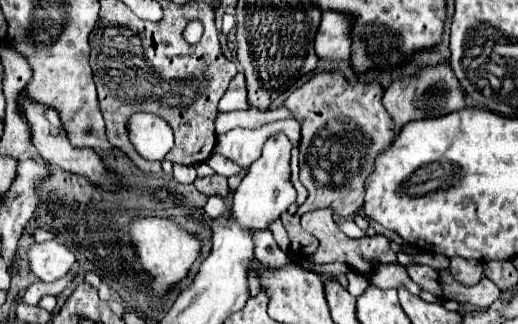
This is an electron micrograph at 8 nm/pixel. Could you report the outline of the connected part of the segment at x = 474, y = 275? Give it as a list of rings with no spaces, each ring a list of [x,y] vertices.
[[[453,257],[449,269],[451,269],[451,275],[459,277],[459,281],[463,281],[465,285],[473,285],[483,275],[483,265],[479,261],[463,259],[463,257]]]

